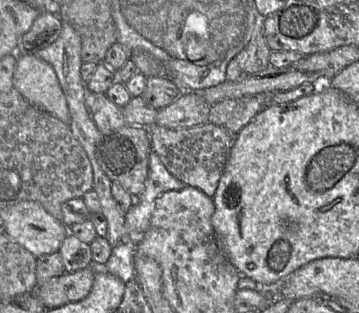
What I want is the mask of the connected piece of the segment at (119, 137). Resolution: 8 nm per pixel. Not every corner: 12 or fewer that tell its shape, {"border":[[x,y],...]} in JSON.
{"border":[[147,127],[101,134],[96,159],[136,198],[145,187]]}

